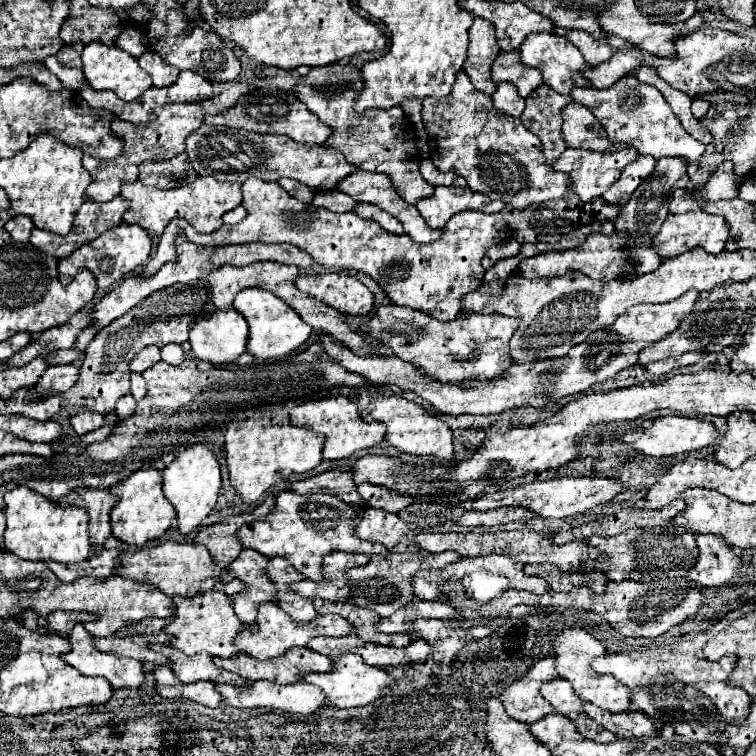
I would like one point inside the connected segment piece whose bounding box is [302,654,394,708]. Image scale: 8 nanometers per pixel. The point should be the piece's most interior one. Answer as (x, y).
(350, 682)

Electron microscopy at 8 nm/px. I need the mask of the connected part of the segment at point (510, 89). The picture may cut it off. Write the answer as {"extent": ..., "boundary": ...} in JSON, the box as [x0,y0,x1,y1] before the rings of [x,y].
{"extent":[492,82,524,118],"boundary":[[[510,82],[498,84],[498,90],[494,92],[492,100],[498,110],[504,110],[506,114],[512,114],[514,118],[520,118],[520,114],[524,110],[524,98],[518,96],[516,88]]]}

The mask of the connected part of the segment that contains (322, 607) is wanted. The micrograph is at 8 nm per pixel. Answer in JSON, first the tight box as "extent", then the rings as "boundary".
{"extent":[312,598,380,638],"boundary":[[[312,598],[312,602],[314,602],[314,608],[318,614],[322,614],[322,616],[338,614],[344,620],[348,620],[362,638],[368,638],[370,634],[374,634],[376,622],[380,620],[380,616],[374,614],[372,610],[354,606],[350,602],[330,602],[330,600],[322,600],[322,598]]]}

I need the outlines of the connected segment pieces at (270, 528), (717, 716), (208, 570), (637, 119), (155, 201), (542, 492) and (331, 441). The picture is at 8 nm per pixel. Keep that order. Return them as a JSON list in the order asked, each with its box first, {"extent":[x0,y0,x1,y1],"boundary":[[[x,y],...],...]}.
[{"extent":[236,492,386,582],"boundary":[[[280,492],[274,502],[274,510],[262,518],[254,520],[250,524],[244,524],[236,538],[244,548],[252,548],[268,558],[282,556],[294,564],[298,572],[302,572],[306,578],[314,582],[322,582],[322,558],[334,550],[344,552],[368,552],[374,554],[374,546],[378,554],[386,554],[384,546],[364,542],[354,534],[354,528],[358,526],[358,508],[352,504],[342,502],[336,496],[330,494],[308,494],[300,496],[296,492]]]},{"extent":[592,654,750,742],"boundary":[[[608,654],[604,658],[592,660],[592,670],[600,674],[612,674],[620,684],[628,686],[632,690],[632,704],[648,714],[654,720],[672,724],[676,734],[686,736],[690,740],[706,742],[706,738],[720,728],[728,724],[742,724],[748,718],[750,710],[750,696],[742,688],[734,688],[726,682],[726,676],[734,670],[736,658],[732,654],[724,656],[720,662],[710,662],[704,658],[696,658],[692,654],[668,654],[662,660],[642,660],[642,658],[632,658],[628,654]]]},{"extent":[114,542,244,596],"boundary":[[[164,542],[160,546],[154,548],[142,548],[138,552],[130,552],[124,550],[120,552],[118,564],[114,574],[122,576],[122,578],[130,578],[134,582],[142,582],[142,584],[154,584],[160,592],[164,592],[166,596],[196,596],[208,590],[218,590],[224,594],[236,594],[240,590],[244,590],[244,582],[240,580],[232,580],[228,584],[222,582],[222,574],[224,570],[218,568],[208,552],[206,546],[202,544],[180,544],[180,542]]]},{"extent":[570,76,704,162],"boundary":[[[634,76],[622,78],[608,90],[574,88],[570,96],[574,102],[590,108],[590,112],[604,126],[612,142],[630,144],[632,148],[638,150],[638,154],[650,154],[656,160],[662,156],[678,156],[686,158],[688,162],[694,162],[704,154],[704,144],[688,136],[688,132],[682,128],[680,120],[670,110],[660,90],[656,90],[650,84],[638,82]]]},{"extent":[120,176,242,236],"boundary":[[[200,176],[192,184],[172,188],[172,190],[158,190],[144,186],[140,180],[134,184],[122,184],[120,196],[130,202],[128,210],[124,212],[122,220],[126,224],[138,224],[148,232],[154,232],[160,236],[164,228],[174,218],[184,218],[188,224],[192,224],[200,234],[210,234],[223,225],[224,213],[236,208],[242,202],[242,183],[218,182],[213,176]]]},{"extent":[470,476,622,518],"boundary":[[[564,476],[564,478],[552,478],[552,480],[544,480],[544,482],[538,480],[538,482],[524,484],[524,486],[500,490],[492,496],[478,496],[470,508],[472,510],[490,510],[490,508],[514,504],[514,506],[522,506],[522,508],[534,512],[540,518],[566,518],[566,516],[574,516],[574,514],[586,512],[594,506],[610,502],[620,490],[622,490],[622,484],[612,478],[596,478],[596,476],[568,478],[568,476]]]},{"extent":[290,396,386,460],"boundary":[[[330,396],[330,398],[322,398],[322,400],[314,400],[314,402],[306,402],[298,408],[294,408],[290,412],[290,422],[292,426],[304,426],[310,428],[314,432],[322,432],[326,436],[326,444],[324,444],[324,460],[340,460],[340,458],[348,458],[354,452],[360,452],[364,448],[370,448],[378,442],[384,440],[386,434],[386,426],[384,424],[376,424],[376,422],[364,422],[360,418],[360,412],[356,408],[356,404],[344,396]]]}]

